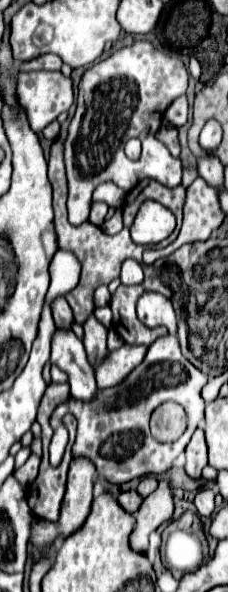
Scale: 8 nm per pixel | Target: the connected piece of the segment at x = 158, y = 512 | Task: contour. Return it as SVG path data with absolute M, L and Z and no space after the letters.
M166 477L160 479L160 485L150 493L142 507L136 511L136 529L130 535L130 545L136 551L148 551L148 535L158 529L162 523L170 521L174 515L174 493Z

